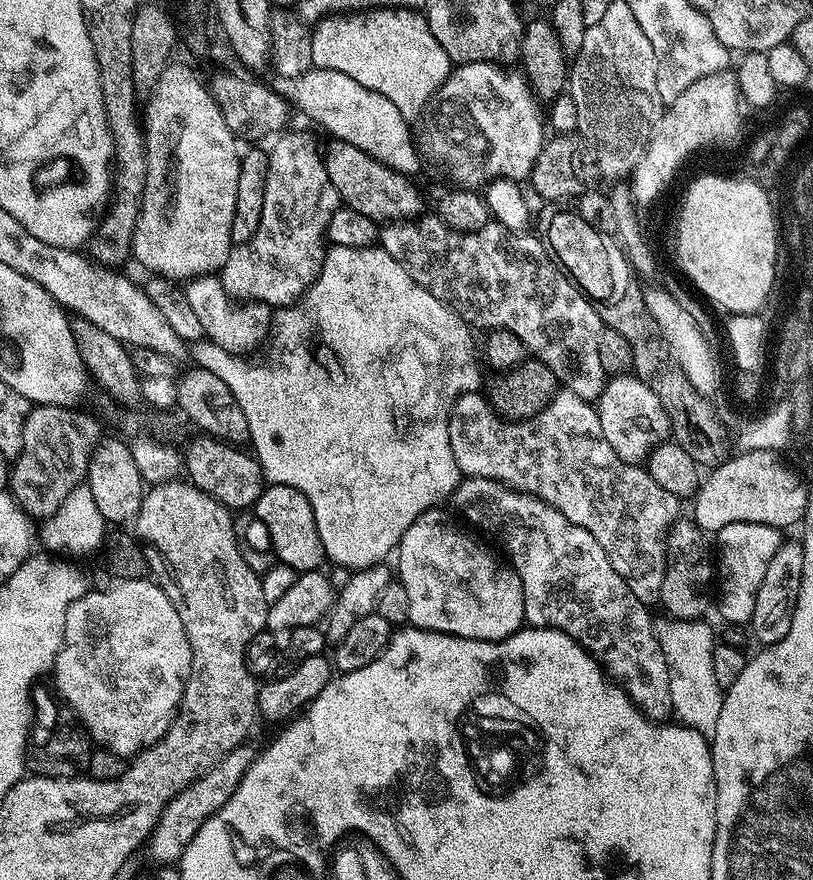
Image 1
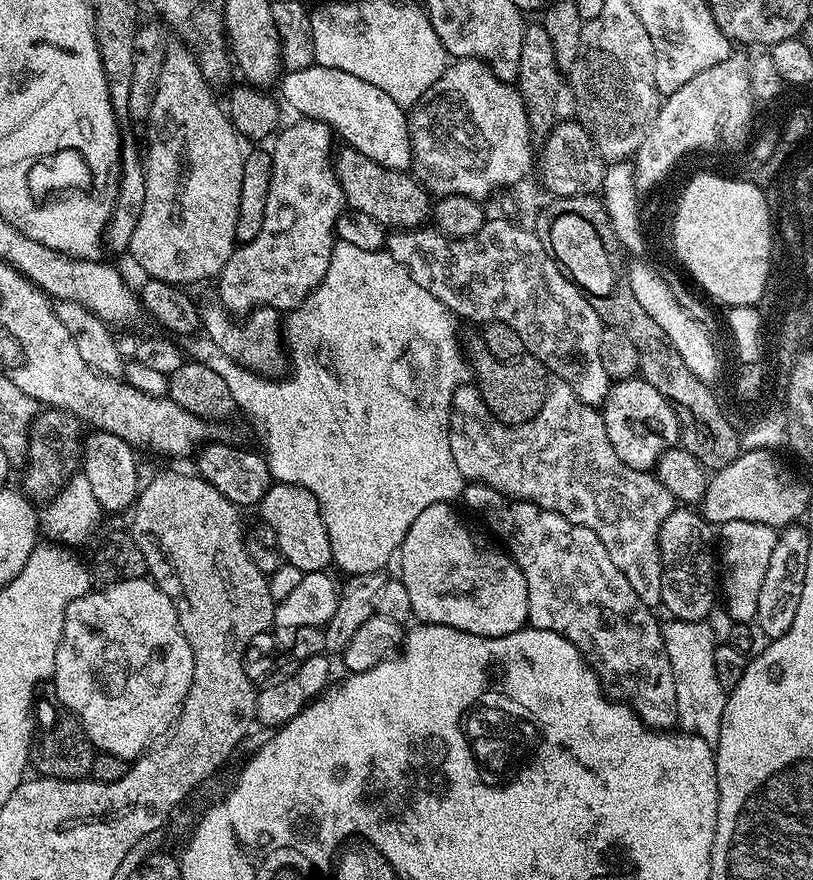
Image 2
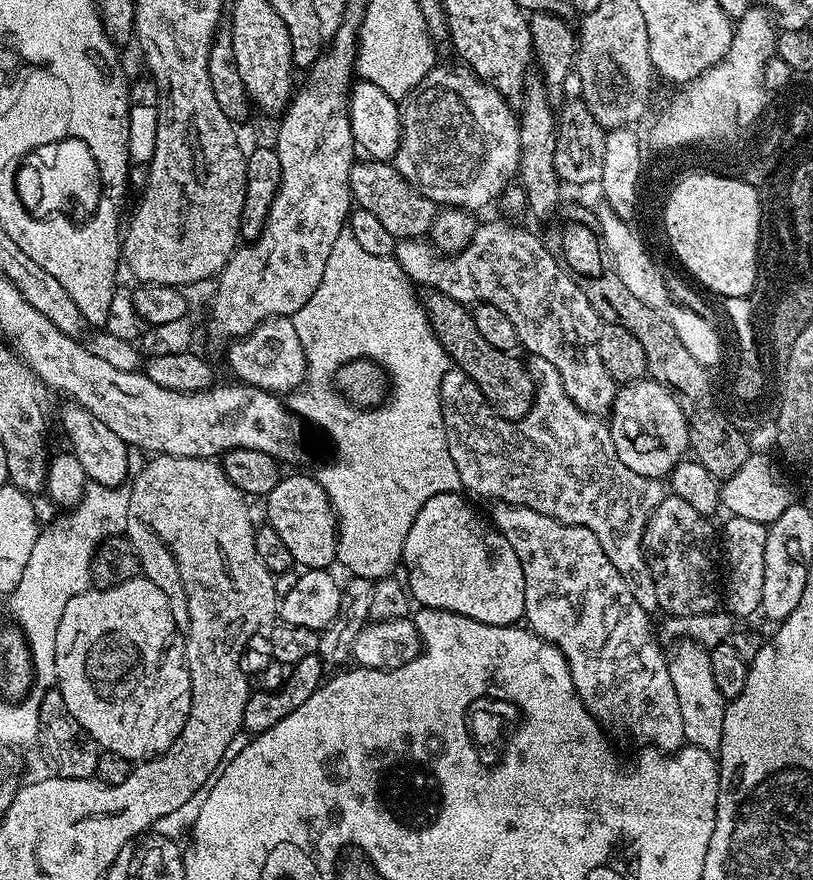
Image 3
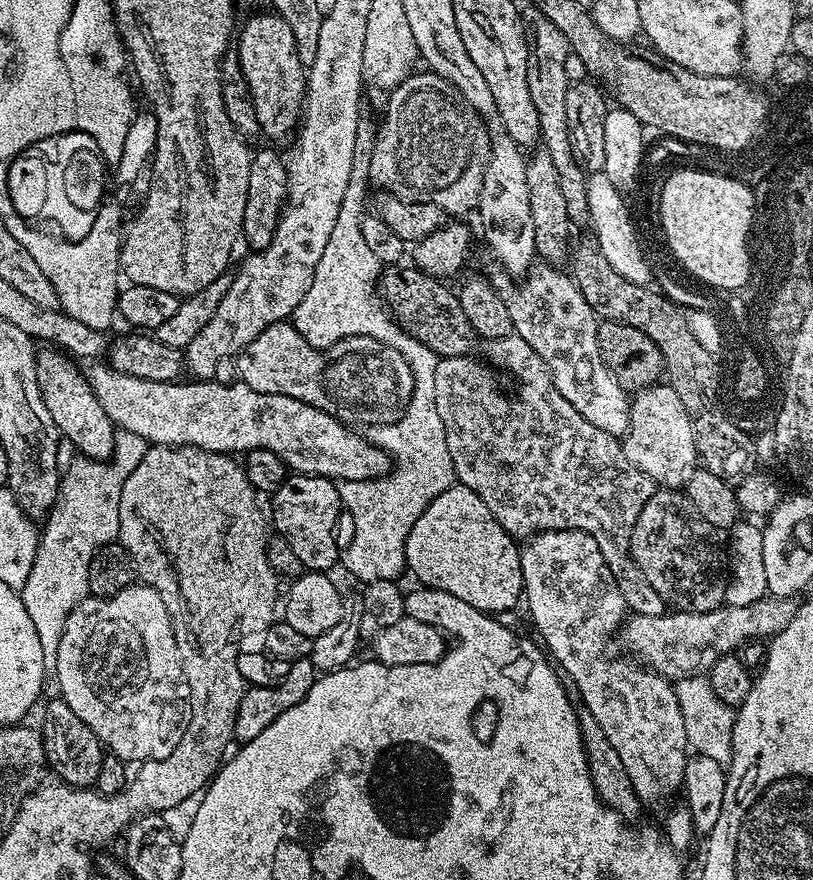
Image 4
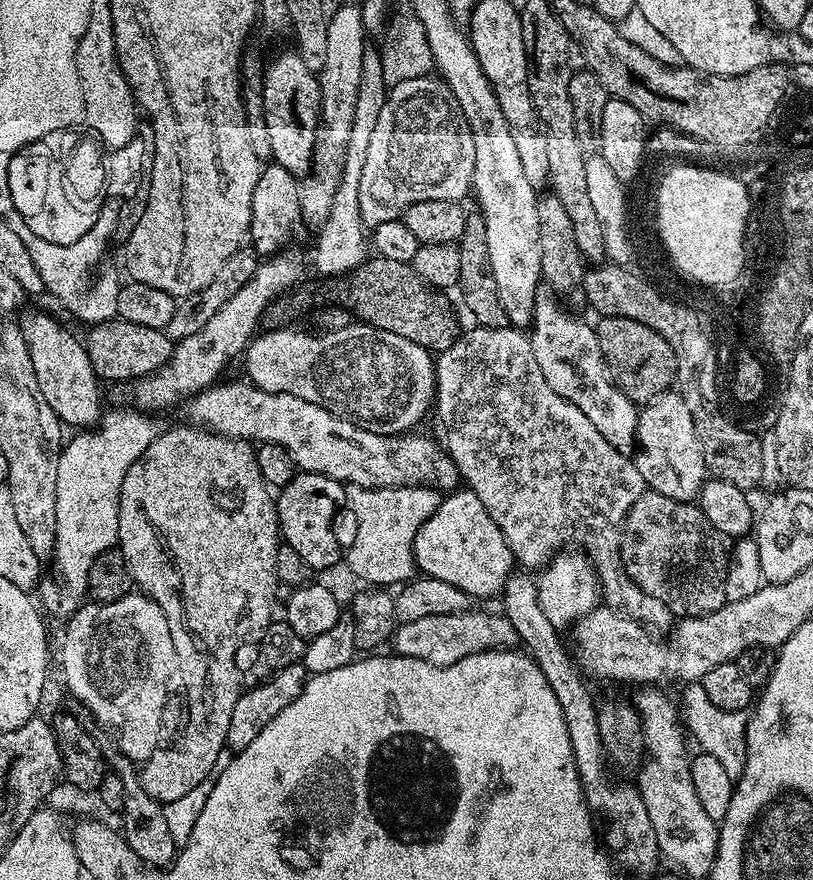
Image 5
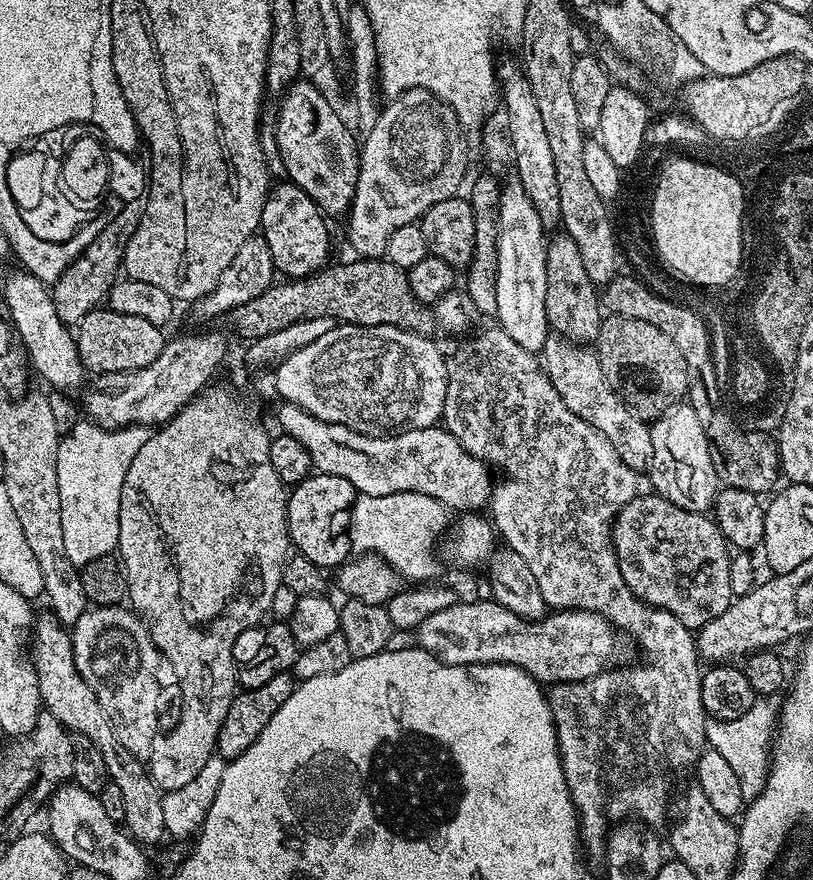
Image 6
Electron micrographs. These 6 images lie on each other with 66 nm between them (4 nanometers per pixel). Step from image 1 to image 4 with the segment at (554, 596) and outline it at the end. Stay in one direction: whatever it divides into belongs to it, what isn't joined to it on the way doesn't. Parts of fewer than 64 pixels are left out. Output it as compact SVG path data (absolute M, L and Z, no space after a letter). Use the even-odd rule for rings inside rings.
M567 528L557 532L538 532L525 539L520 550L522 574L524 575L523 599L528 600L528 612L537 632L544 638L543 645L547 653L555 660L559 671L576 687L575 695L580 695L579 703L585 711L602 726L602 734L618 750L622 766L634 786L636 796L645 805L660 800L679 789L684 782L684 771L690 759L690 749L686 738L686 722L682 719L682 709L678 706L678 694L673 681L660 676L651 668L632 658L612 660L608 652L608 643L614 640L614 633L623 625L630 609L624 600L620 584L610 574L598 542L589 532L577 528Z

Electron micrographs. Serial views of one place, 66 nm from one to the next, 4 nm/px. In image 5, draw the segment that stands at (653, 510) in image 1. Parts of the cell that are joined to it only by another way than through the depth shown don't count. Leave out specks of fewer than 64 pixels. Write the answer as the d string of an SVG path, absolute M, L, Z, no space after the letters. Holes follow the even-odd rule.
M472 326L472 329L465 336L464 333L457 335L454 346L450 346L450 350L439 353L435 357L434 363L436 365L434 412L440 415L440 420L444 423L444 436L448 439L446 451L451 456L452 461L456 463L456 468L459 469L463 481L466 484L468 482L467 487L474 494L478 494L478 498L482 498L482 506L486 506L490 518L494 518L494 522L498 522L513 557L519 563L521 560L525 564L521 564L525 569L533 570L532 568L536 568L535 570L540 570L561 549L571 545L568 544L571 540L577 540L580 543L577 545L582 546L583 551L592 557L592 564L596 567L596 577L600 579L600 591L605 605L615 606L617 609L622 610L625 616L631 616L633 620L639 620L641 624L649 629L671 629L674 624L674 617L670 606L666 606L666 602L658 602L658 598L646 594L646 590L639 588L630 578L630 574L626 574L624 569L624 554L622 551L624 523L628 517L630 506L634 506L634 502L638 502L638 498L646 490L642 474L625 453L620 452L614 446L610 446L610 442L606 442L606 438L602 438L602 434L598 434L598 430L594 430L594 422L590 422L590 418L586 418L586 414L582 414L582 410L578 410L578 406L574 406L566 398L554 394L550 382L546 382L546 377L542 374L542 366L538 366L538 358L534 358L531 339L521 329L511 326L506 328Z

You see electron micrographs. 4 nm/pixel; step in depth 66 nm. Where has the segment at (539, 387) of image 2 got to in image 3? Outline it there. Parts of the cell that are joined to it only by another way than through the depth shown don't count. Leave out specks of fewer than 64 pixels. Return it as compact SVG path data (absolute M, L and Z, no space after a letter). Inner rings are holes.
M429 291L422 303L449 361L476 383L484 396L484 402L492 407L497 416L504 420L521 420L536 400L536 383L528 373L527 363L523 359L519 360L519 355L494 350L494 346L490 346L490 342L486 342L482 334L478 334L478 326L474 326L471 311L465 305L454 302L454 298L446 298L446 294L441 292Z

